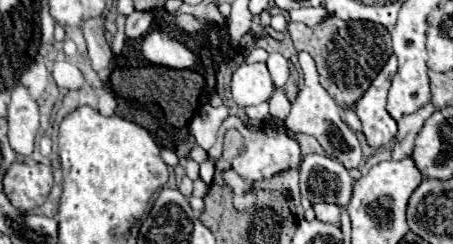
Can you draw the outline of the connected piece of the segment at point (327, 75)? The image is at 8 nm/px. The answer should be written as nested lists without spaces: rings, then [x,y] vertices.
[[[327,16],[317,26],[289,22],[289,34],[297,50],[305,50],[313,56],[323,88],[331,92],[339,106],[353,106],[355,100],[359,100],[359,96],[363,96],[365,92],[365,84],[361,80],[361,76],[365,76],[363,72],[369,72],[371,84],[371,78],[377,76],[379,68],[383,68],[383,64],[391,56],[391,36],[387,28],[367,20],[343,22],[335,16]]]

